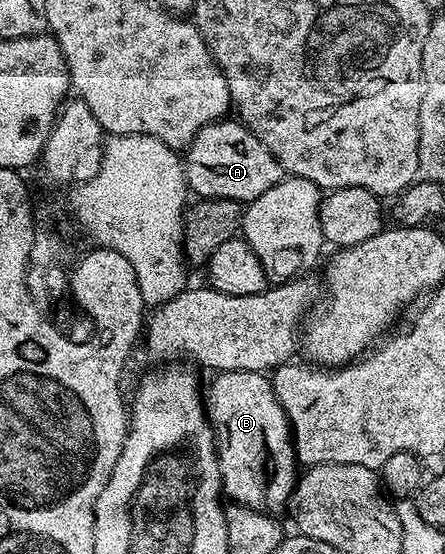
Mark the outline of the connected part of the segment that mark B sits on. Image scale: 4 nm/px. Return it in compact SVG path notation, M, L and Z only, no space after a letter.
M221 371L212 379L215 380L212 381L211 388L206 388L205 391L205 406L209 412L211 428L215 430L215 449L219 453L219 468L223 478L223 495L231 503L240 503L242 507L248 507L254 511L278 512L278 507L283 507L286 503L288 506L295 494L297 482L297 470L295 471L295 467L297 468L297 460L295 458L295 445L291 438L291 422L287 420L285 409L281 409L281 405L277 401L275 390L271 388L271 380L261 371Z

